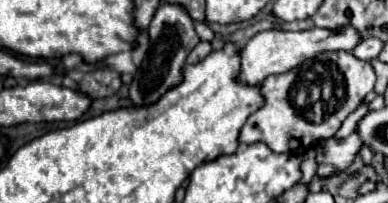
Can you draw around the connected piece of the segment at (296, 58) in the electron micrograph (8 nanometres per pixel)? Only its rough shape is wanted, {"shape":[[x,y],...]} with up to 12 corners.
{"shape":[[356,28],[266,30],[242,48],[252,86],[320,52],[350,52]]}

